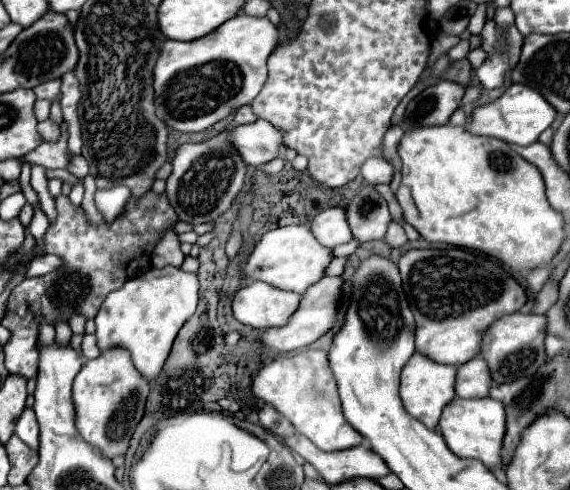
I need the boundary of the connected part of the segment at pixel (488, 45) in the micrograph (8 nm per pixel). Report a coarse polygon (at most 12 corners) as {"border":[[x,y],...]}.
{"border":[[516,26],[482,30],[482,88],[500,88],[520,58]]}

